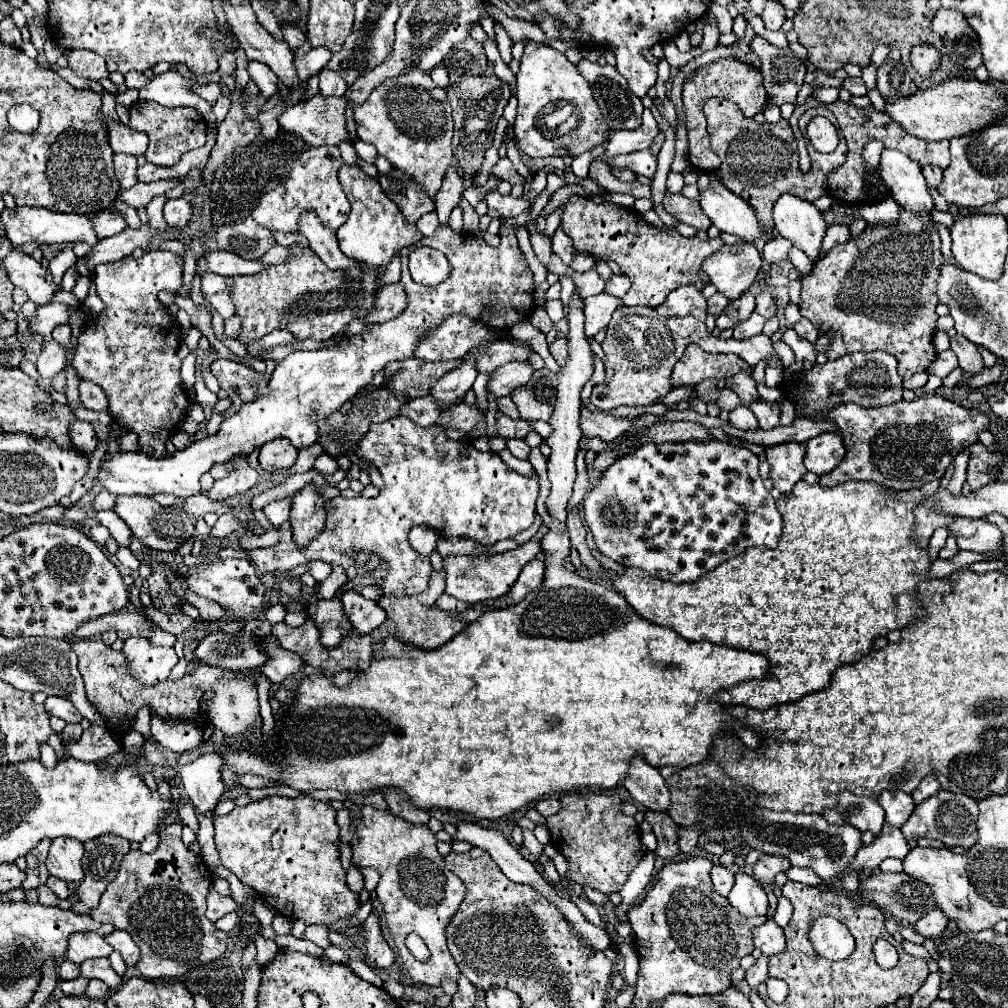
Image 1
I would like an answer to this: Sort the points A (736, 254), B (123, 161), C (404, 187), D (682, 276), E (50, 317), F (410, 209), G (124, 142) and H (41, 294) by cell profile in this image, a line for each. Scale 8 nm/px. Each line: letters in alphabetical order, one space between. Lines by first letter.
A
B
C F
D
E
G
H

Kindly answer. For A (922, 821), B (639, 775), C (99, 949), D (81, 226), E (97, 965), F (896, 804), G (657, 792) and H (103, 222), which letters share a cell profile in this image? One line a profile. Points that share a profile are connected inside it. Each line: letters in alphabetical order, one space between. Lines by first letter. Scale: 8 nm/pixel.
A
B G
C
D
E
F
H

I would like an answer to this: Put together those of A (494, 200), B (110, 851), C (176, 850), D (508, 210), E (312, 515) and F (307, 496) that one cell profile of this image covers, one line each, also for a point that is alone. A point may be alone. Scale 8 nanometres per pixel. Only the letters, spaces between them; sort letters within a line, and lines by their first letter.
A D
B
C
E F

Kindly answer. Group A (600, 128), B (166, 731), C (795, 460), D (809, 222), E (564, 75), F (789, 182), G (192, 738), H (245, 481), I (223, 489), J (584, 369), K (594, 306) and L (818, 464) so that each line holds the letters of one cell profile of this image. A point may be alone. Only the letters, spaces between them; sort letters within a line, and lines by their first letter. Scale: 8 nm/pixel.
A E
B G
C
D
F
H I
J
K
L

